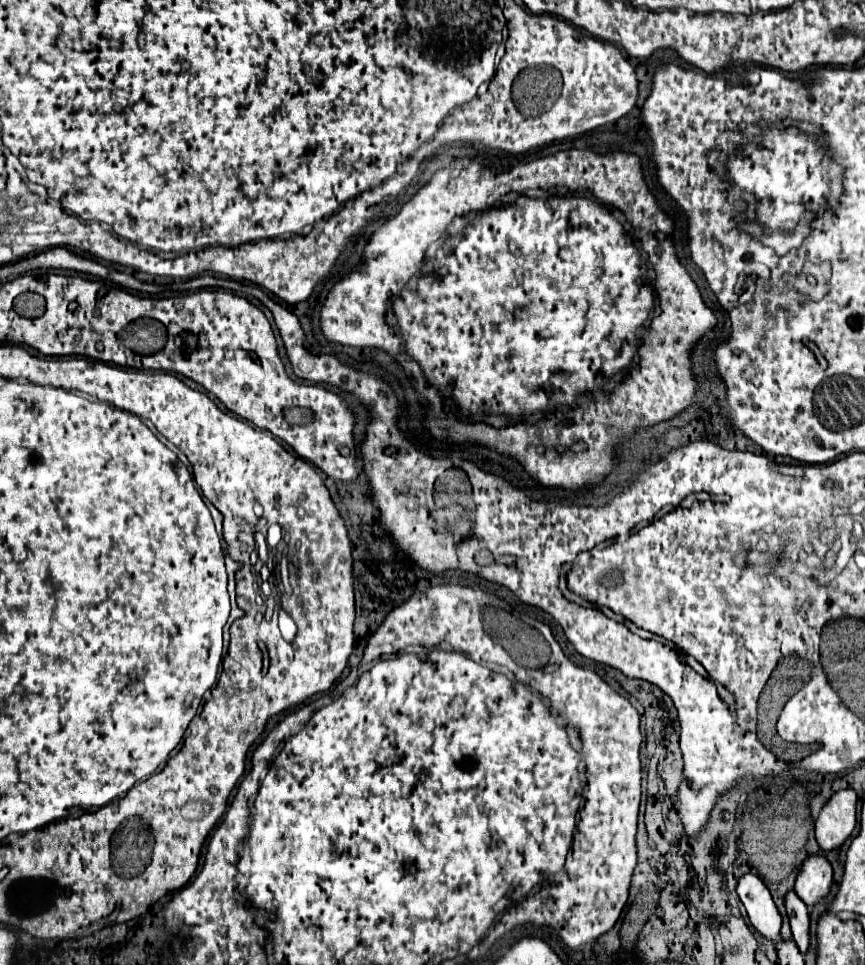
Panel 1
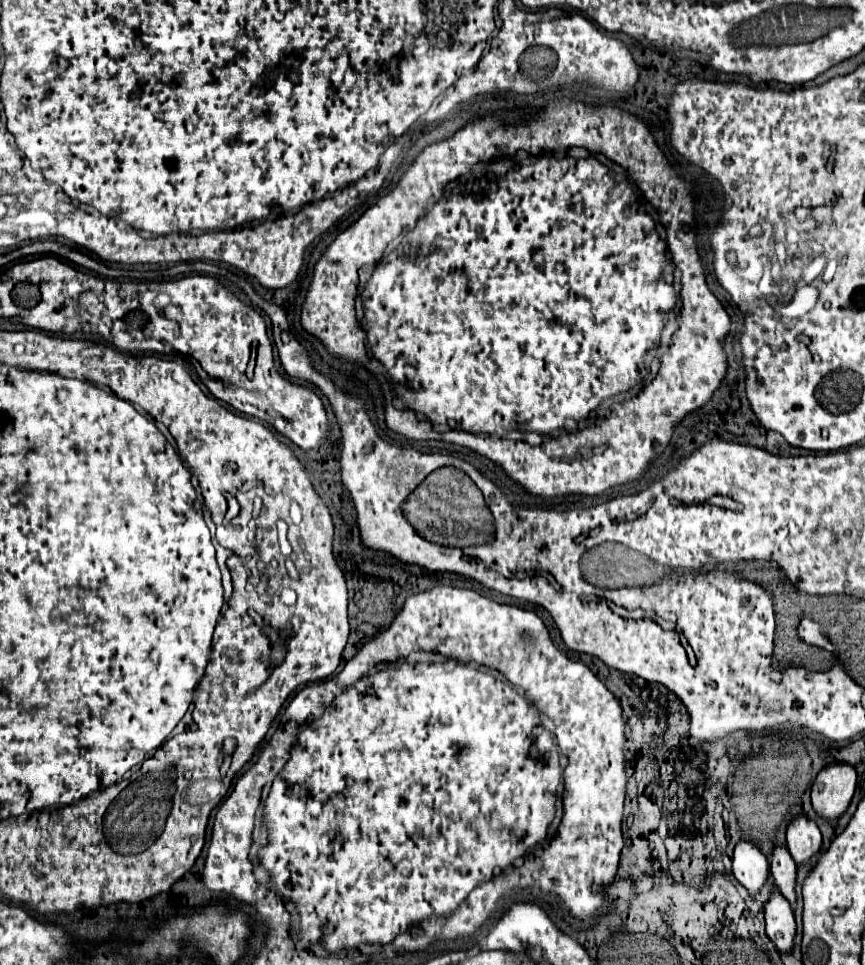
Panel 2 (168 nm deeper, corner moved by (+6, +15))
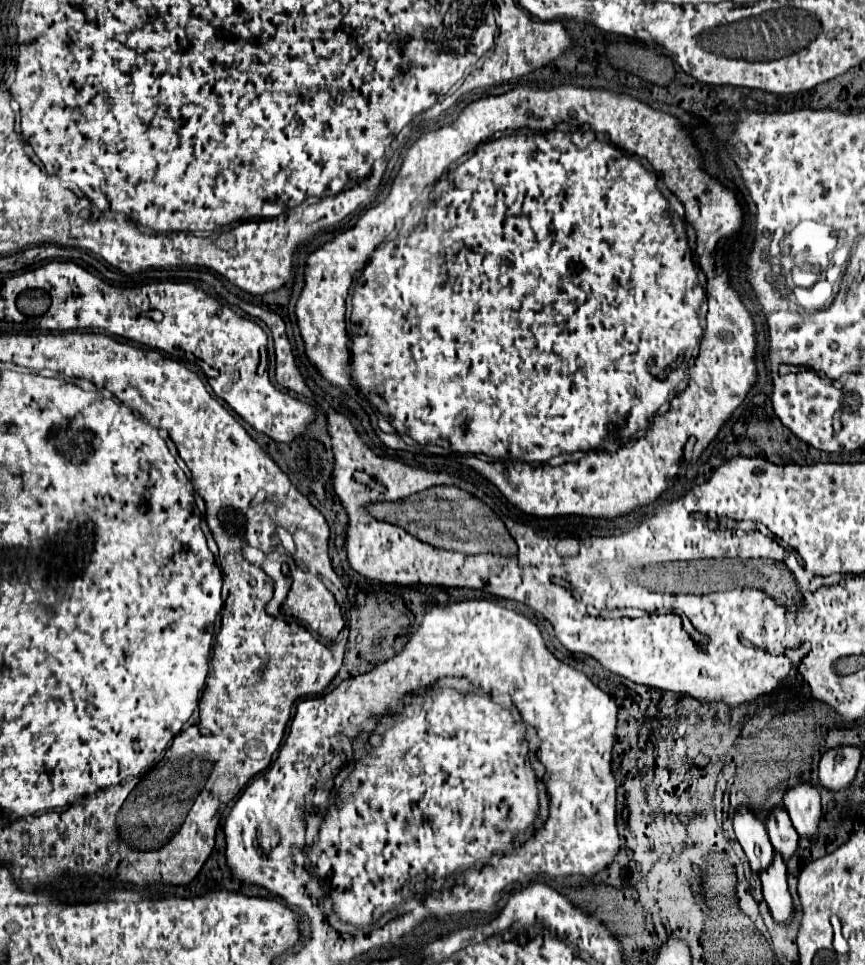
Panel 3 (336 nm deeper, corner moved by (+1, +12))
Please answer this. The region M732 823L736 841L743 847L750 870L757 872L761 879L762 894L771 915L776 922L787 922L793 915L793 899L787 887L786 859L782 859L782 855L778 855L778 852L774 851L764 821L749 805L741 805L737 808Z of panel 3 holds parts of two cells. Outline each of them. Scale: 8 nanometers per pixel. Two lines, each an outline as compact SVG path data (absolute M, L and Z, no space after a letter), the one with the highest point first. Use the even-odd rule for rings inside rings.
M741 805L732 823L736 841L743 847L750 870L757 873L764 871L774 858L774 848L764 821L749 805Z
M774 851L774 858L758 876L761 879L764 901L776 922L784 923L793 915L793 899L787 887L786 859Z

